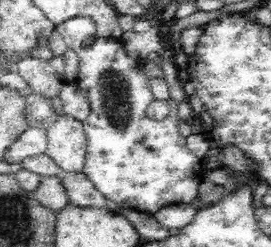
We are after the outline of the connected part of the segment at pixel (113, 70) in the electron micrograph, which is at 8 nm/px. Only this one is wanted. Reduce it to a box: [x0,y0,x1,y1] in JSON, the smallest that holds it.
[56,17,206,215]

